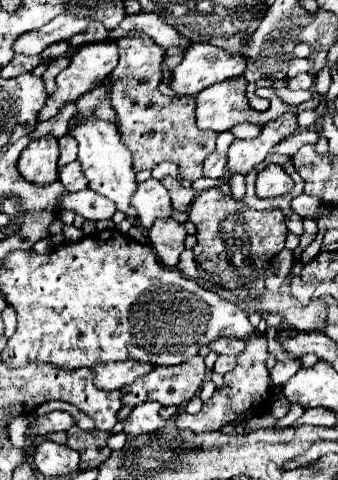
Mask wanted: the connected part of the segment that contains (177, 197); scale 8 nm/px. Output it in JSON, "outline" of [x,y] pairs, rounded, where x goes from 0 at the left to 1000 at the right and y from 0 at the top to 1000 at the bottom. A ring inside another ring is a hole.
{"outline":[[[488,369],[476,377],[488,385],[488,394],[500,398],[500,410],[506,410],[506,423],[512,423],[512,435],[524,440],[553,440],[565,419],[577,415],[577,398],[571,394],[547,394],[530,373],[512,373],[512,369]]]}

